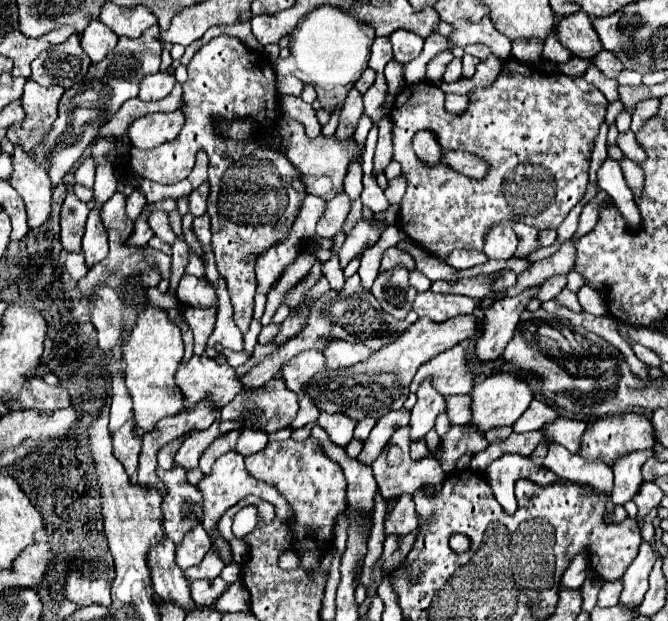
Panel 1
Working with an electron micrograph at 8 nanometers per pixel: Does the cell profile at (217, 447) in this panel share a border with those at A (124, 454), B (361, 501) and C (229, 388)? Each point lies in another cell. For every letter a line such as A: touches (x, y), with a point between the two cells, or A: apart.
A: apart
B: apart
C: apart

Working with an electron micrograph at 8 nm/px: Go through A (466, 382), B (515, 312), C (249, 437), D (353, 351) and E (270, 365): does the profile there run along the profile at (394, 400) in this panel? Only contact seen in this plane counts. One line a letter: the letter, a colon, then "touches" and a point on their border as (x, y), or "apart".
A: touches (426, 362)
B: touches (479, 330)
C: apart
D: touches (349, 366)
E: touches (397, 336)

